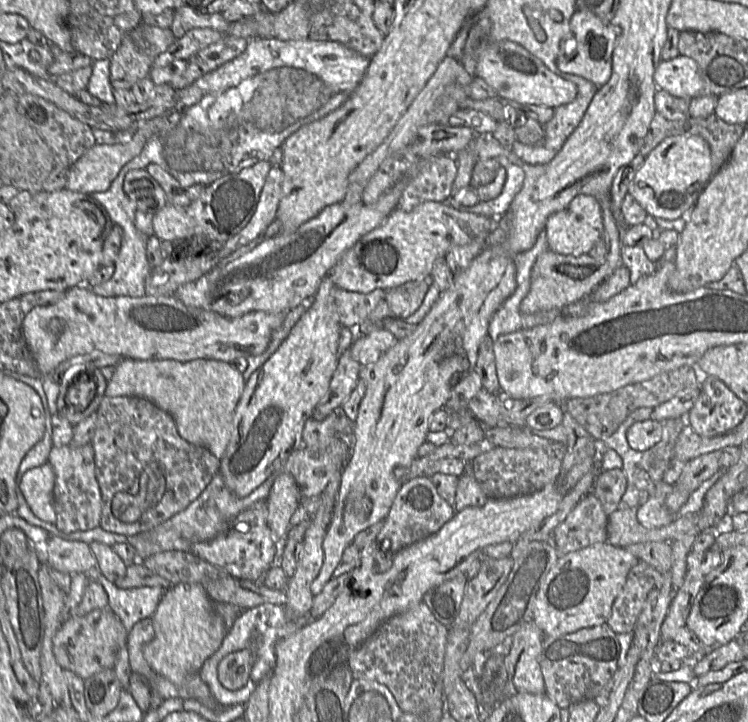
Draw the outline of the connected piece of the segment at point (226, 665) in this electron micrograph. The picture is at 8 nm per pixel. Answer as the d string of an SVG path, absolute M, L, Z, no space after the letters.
M252 647L224 657L218 665L218 678L222 686L230 691L242 689L250 680L253 663Z

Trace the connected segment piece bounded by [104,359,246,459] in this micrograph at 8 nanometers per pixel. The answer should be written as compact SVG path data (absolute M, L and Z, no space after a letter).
M121 359L105 389L105 397L135 396L153 402L167 412L175 421L178 434L187 442L208 449L221 459L231 438L232 421L246 380L230 362L214 359L195 359L187 362L177 360Z

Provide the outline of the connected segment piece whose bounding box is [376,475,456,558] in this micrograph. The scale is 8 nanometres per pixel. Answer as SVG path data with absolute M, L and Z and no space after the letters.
M421 475L409 479L402 483L390 511L384 519L384 525L376 538L377 544L381 550L383 541L388 539L391 545L386 557L393 558L403 548L438 532L455 513L454 506L439 495L429 476Z

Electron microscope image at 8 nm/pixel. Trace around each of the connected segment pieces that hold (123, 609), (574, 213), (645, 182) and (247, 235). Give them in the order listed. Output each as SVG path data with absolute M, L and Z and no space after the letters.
M98 569L87 576L89 581L97 581L103 586L108 595L108 607L121 619L127 632L140 620L153 616L166 591L161 586L120 589Z
M579 194L564 209L547 218L544 232L548 249L553 252L573 256L588 254L598 240L603 238L601 206L593 196Z
M670 136L660 142L644 159L628 186L628 192L648 215L676 220L692 208L698 195L712 178L709 144L700 136Z
M273 166L266 177L253 216L239 233L224 242L218 252L221 260L257 239L276 219L282 179L282 170L278 166Z

